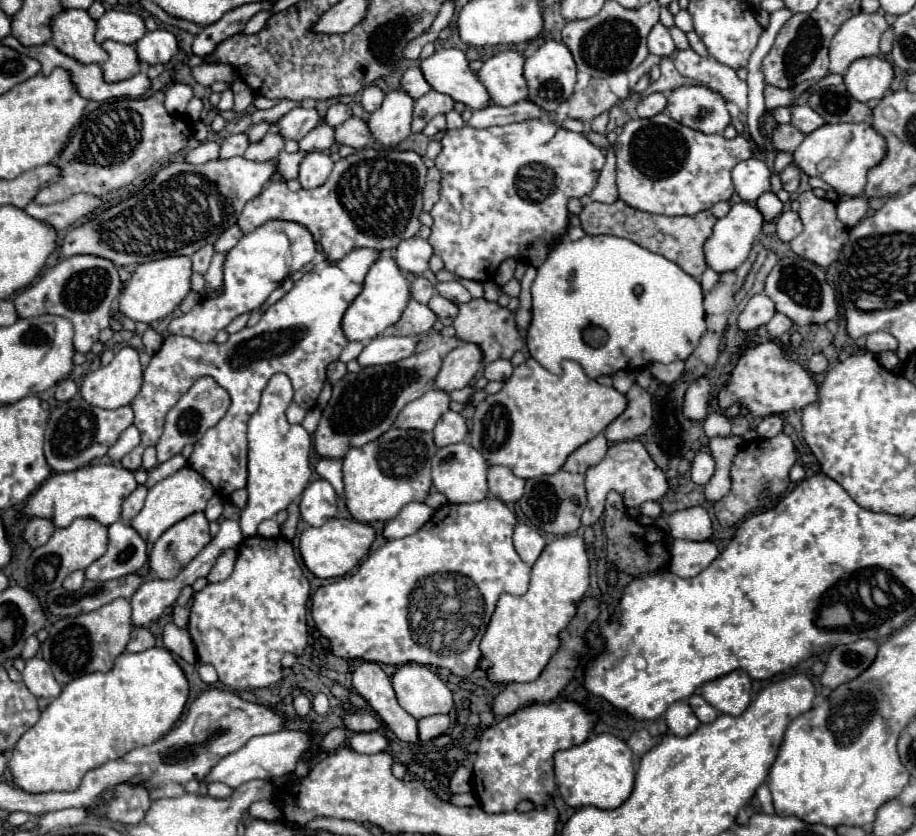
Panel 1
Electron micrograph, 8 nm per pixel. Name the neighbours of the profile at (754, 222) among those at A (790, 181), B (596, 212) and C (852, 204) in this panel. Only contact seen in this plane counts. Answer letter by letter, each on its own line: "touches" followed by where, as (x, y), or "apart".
A: apart
B: touches (705, 242)
C: apart

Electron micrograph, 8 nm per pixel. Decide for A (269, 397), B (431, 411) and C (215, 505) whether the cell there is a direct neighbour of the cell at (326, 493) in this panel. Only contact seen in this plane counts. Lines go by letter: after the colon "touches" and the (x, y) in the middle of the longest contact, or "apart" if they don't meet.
A: touches (303, 490)
B: apart
C: apart

